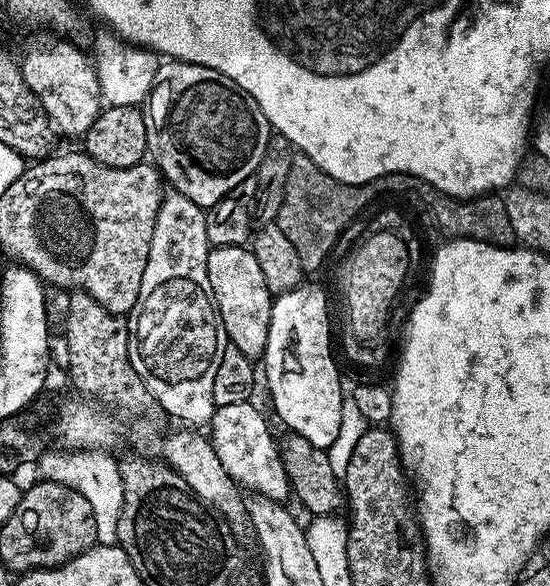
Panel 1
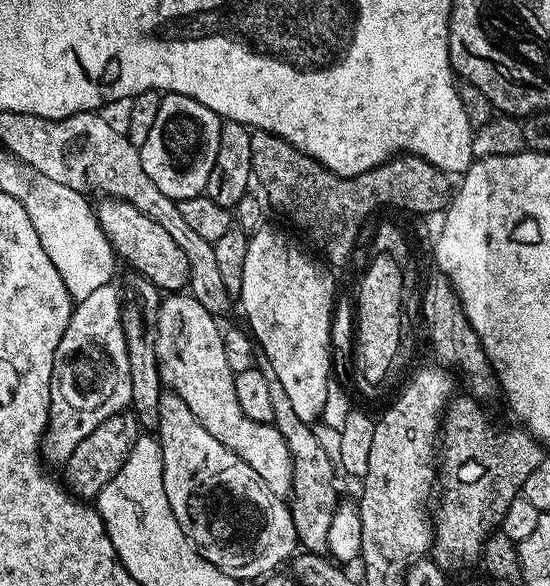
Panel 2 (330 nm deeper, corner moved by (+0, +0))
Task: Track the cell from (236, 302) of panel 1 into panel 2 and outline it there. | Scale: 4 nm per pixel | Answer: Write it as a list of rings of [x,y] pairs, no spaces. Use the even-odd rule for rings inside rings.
[[[113,198],[101,199],[101,204],[95,205],[94,211],[96,221],[102,226],[102,230],[106,234],[106,238],[112,244],[112,250],[116,253],[121,261],[126,260],[139,275],[145,276],[155,288],[159,288],[168,294],[176,294],[181,290],[187,289],[190,284],[192,267],[188,265],[186,254],[182,254],[182,246],[178,246],[178,242],[174,242],[174,238],[170,238],[167,230],[162,230],[162,226],[158,226],[158,222],[154,222],[154,218],[146,218],[146,214],[142,214],[134,206],[130,206],[130,202],[125,200],[116,200]]]

